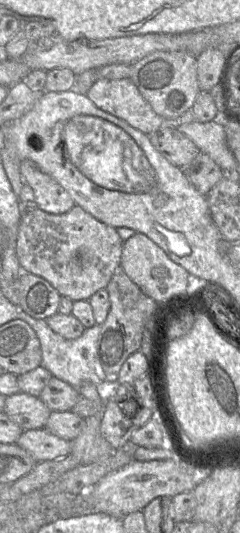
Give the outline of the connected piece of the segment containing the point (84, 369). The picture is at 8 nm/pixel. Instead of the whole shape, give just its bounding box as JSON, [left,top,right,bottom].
[18,310,105,390]

